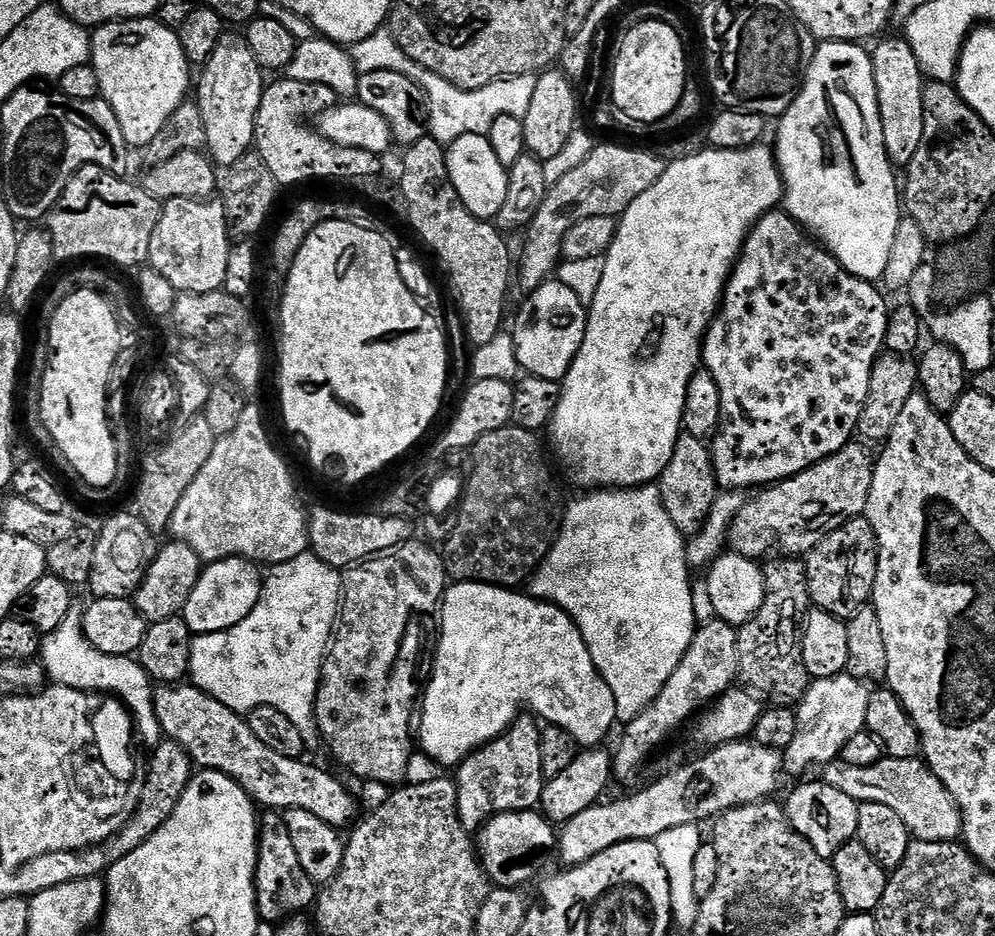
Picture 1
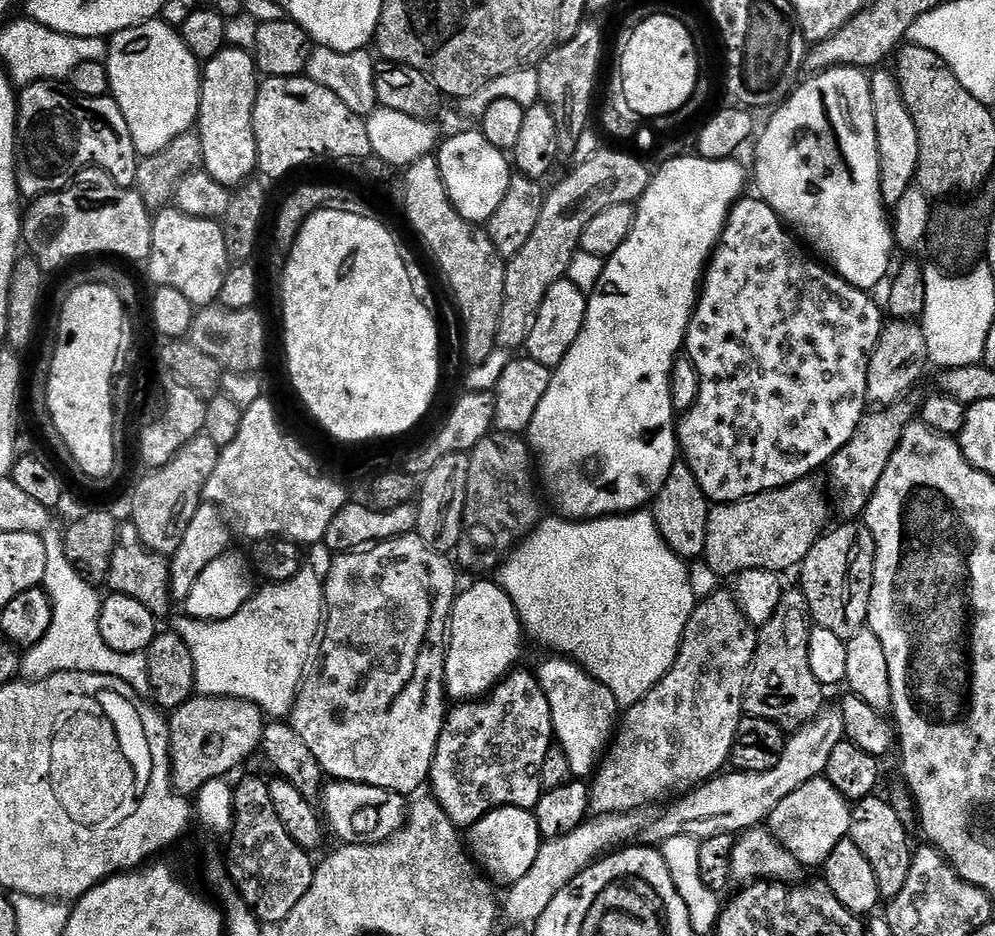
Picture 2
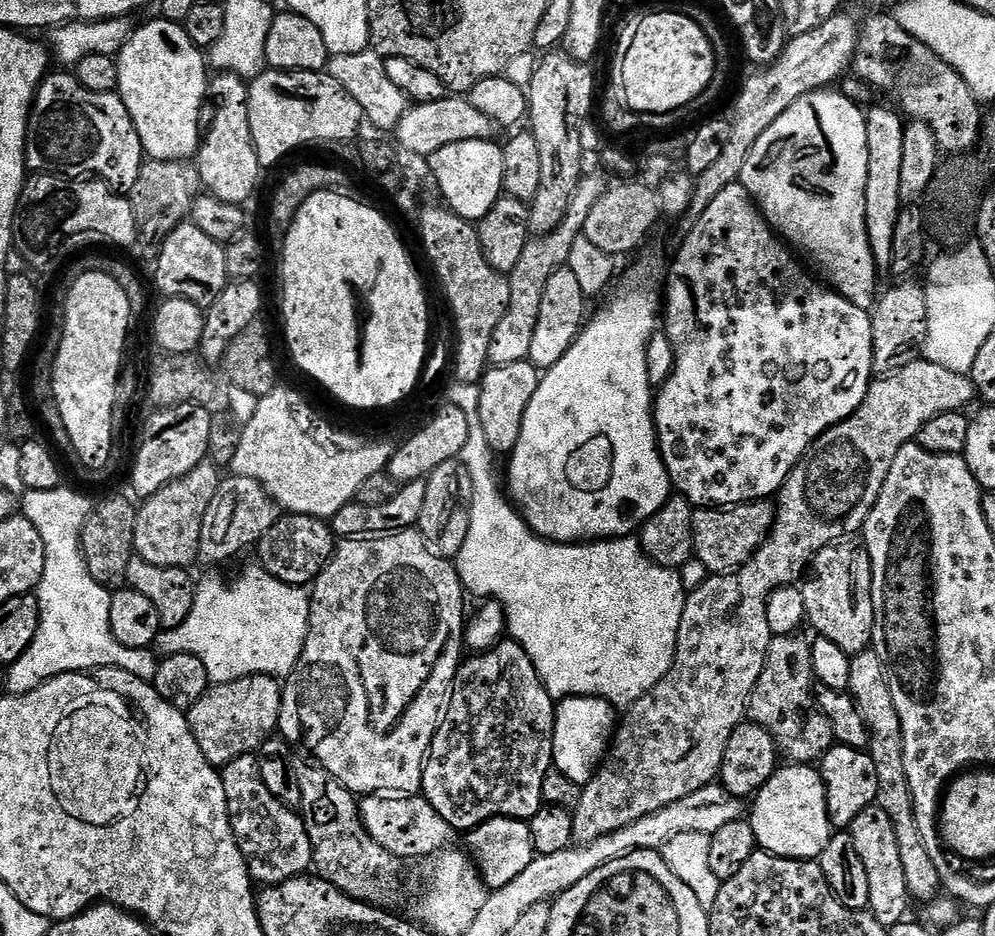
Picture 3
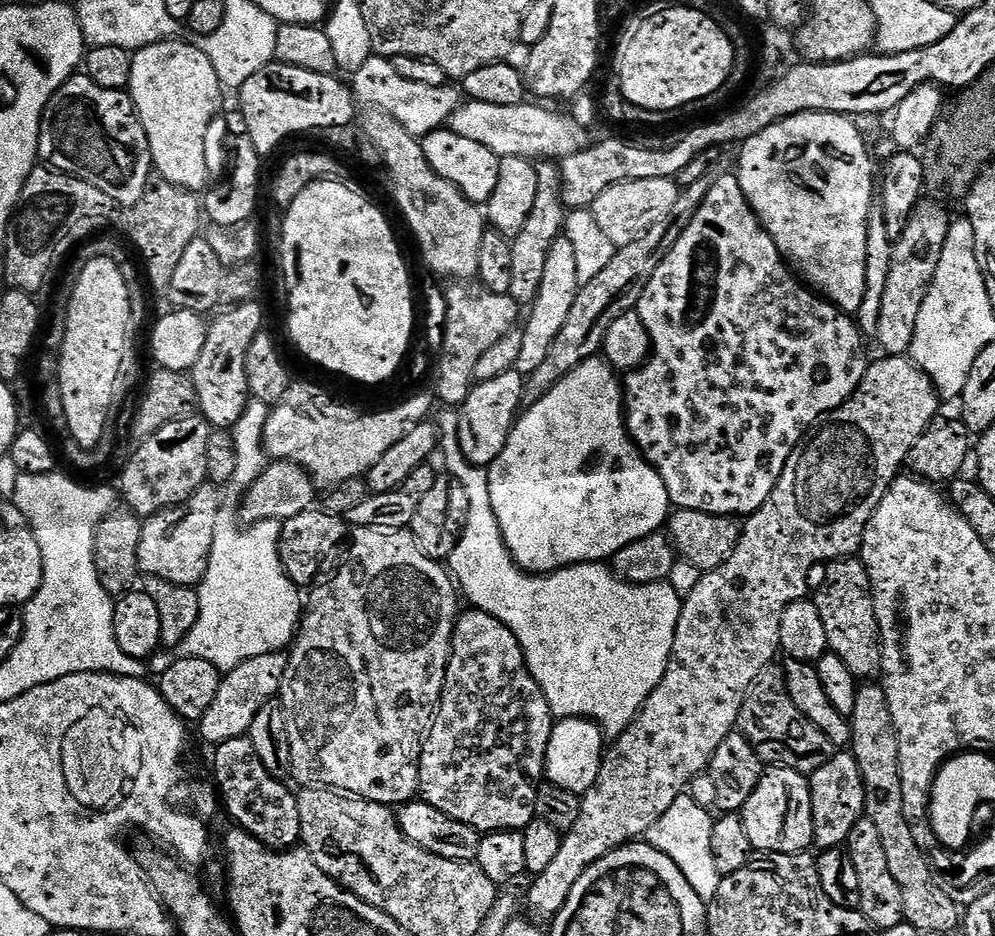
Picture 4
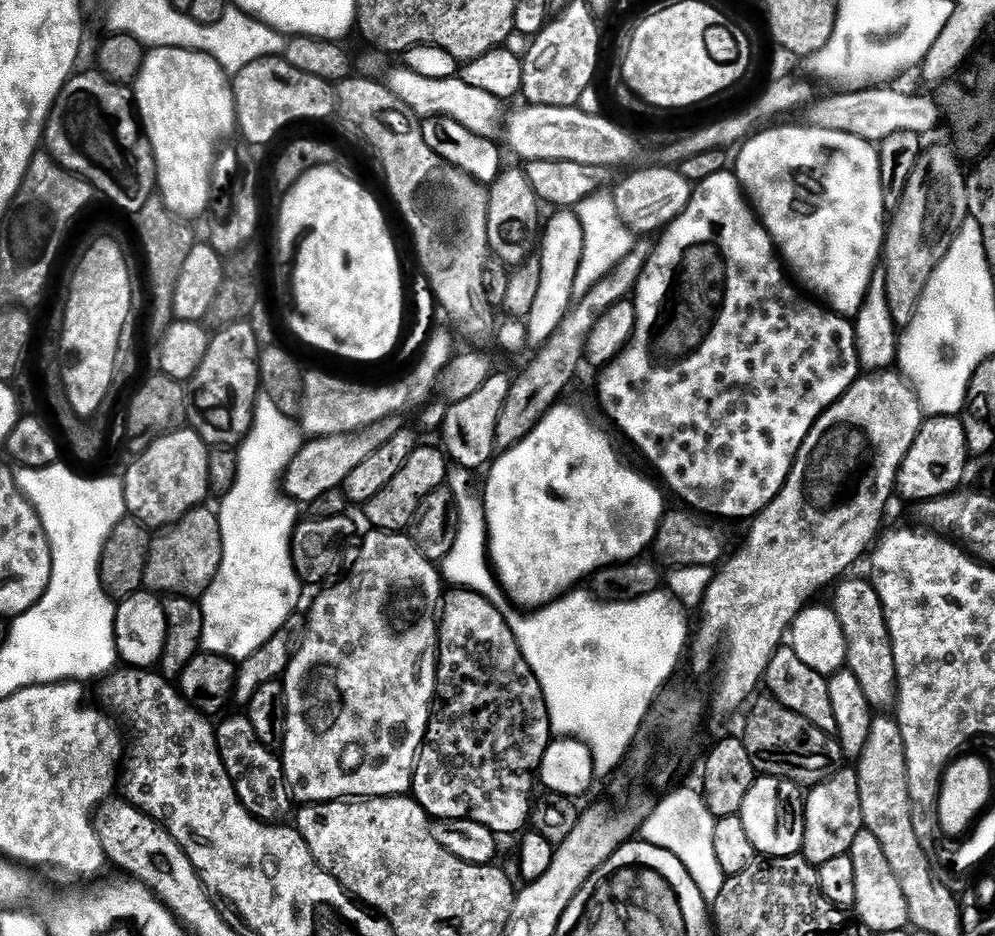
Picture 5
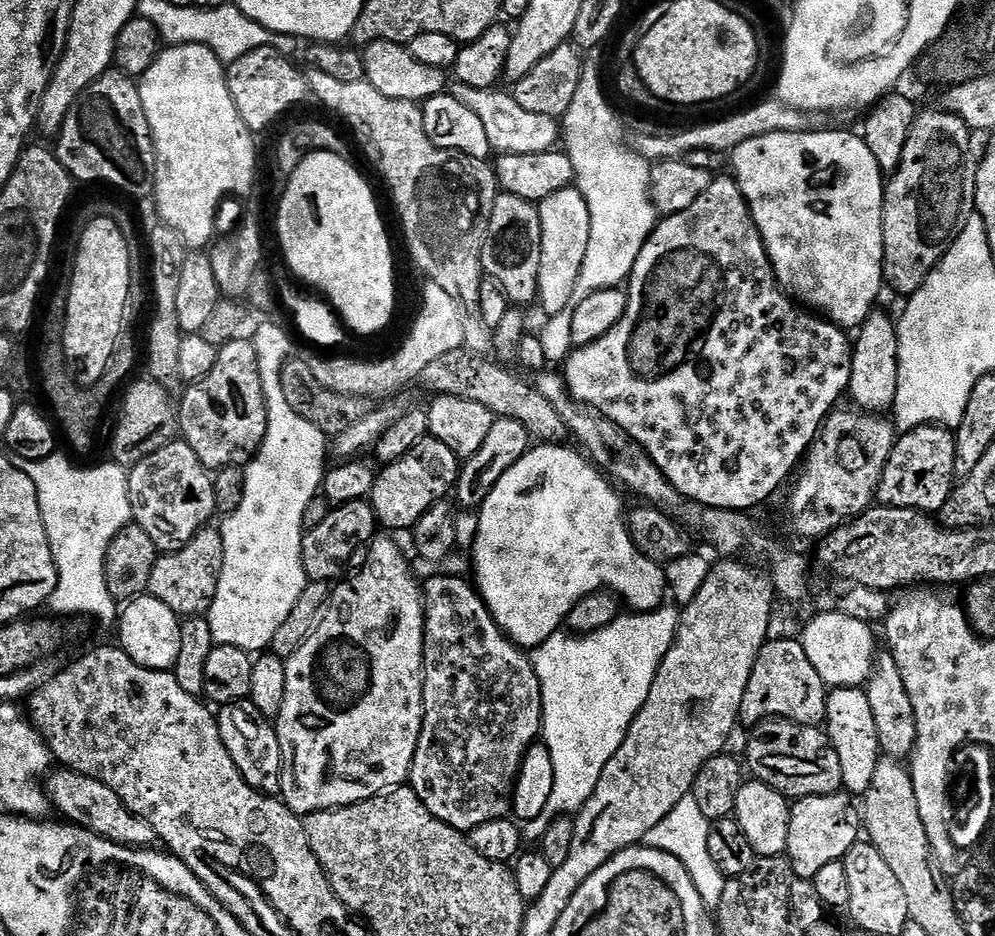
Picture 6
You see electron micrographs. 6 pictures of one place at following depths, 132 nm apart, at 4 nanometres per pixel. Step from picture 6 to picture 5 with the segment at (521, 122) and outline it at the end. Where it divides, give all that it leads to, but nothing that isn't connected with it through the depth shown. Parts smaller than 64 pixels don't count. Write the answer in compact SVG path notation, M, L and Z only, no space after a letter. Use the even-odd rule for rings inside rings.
M398 66L392 77L387 77L388 89L393 92L407 108L421 118L430 116L445 116L454 118L454 122L462 122L466 130L474 130L487 140L496 140L499 137L500 127L505 127L506 112L502 109L502 102L494 98L494 94L485 94L474 86L466 86L466 82L460 80L459 75L450 78L422 78L422 74L414 74L414 70Z

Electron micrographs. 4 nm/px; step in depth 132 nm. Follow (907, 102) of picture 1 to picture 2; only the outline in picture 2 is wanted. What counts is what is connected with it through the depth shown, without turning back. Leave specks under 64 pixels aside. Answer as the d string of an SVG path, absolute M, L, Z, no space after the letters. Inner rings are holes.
M876 70L870 76L870 94L874 106L874 130L878 142L878 170L880 171L880 193L885 209L891 210L914 187L918 170L918 126L906 110L902 90L896 81L895 71Z

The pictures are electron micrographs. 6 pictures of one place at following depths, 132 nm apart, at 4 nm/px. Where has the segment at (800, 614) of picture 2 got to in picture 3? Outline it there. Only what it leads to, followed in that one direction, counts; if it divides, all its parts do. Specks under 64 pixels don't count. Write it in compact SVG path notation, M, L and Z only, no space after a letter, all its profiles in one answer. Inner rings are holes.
M800 634L772 637L764 669L754 686L752 697L748 699L747 715L750 717L751 723L762 726L769 732L774 738L777 749L783 755L785 752L791 763L812 766L832 749L832 745L836 743L836 735L832 729L832 723L822 715L819 706L816 705L818 685L812 669L812 645L807 639L804 641L802 637L803 635Z

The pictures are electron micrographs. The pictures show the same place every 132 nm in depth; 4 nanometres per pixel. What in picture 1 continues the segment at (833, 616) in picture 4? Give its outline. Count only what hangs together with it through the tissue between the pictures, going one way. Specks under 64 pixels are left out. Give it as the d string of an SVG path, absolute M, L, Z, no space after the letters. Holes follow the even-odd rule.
M866 518L848 520L807 553L809 601L847 622L859 608L871 601L877 566L876 535L870 522Z

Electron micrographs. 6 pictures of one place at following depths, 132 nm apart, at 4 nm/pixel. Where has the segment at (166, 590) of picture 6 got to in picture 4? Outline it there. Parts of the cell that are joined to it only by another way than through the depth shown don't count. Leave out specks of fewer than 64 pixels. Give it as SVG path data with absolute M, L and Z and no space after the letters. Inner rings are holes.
M206 482L198 490L194 490L194 494L186 498L186 502L162 510L143 521L142 538L138 542L138 566L145 577L162 578L162 582L174 582L174 586L186 586L187 588L196 588L204 581L214 546L214 534L222 519L220 492L221 489L217 485Z

